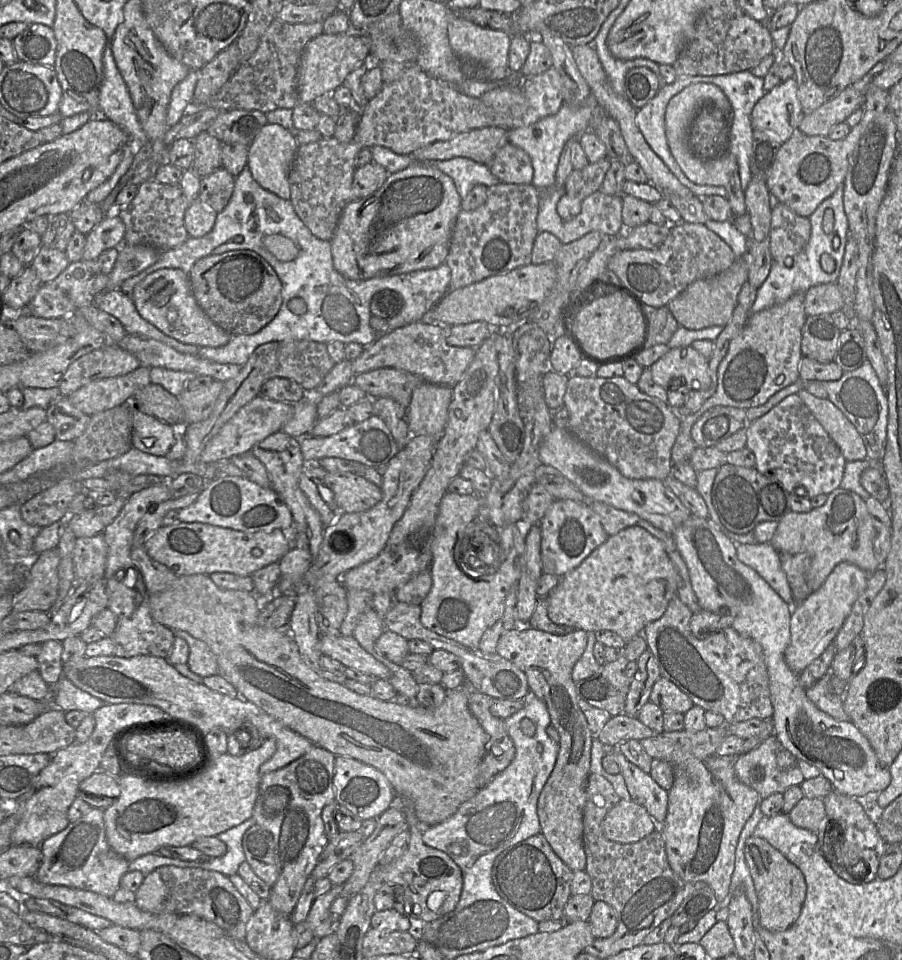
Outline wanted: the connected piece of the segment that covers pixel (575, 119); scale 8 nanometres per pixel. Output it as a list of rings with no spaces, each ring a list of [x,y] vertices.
[[[593,95],[579,107],[563,105],[560,110],[551,116],[545,117],[531,125],[508,130],[509,143],[523,149],[531,158],[534,174],[532,184],[539,191],[539,212],[537,216],[538,232],[549,232],[561,239],[563,224],[565,223],[557,212],[560,198],[566,194],[565,188],[558,187],[555,175],[561,153],[570,139],[577,139],[591,129],[591,119],[598,103]]]

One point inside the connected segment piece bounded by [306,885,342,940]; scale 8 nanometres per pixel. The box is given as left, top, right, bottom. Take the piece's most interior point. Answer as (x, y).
(318, 919)

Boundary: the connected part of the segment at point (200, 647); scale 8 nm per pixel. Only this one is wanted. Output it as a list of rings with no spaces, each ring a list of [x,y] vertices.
[[[171,629],[175,637],[184,639],[189,646],[189,658],[187,665],[189,669],[202,678],[219,674],[216,656],[208,645],[191,634],[180,630]]]

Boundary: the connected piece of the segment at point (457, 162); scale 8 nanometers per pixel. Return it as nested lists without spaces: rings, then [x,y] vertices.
[[[455,157],[449,160],[430,162],[454,181],[456,189],[463,199],[474,186],[483,184],[487,187],[501,183],[492,174],[489,167],[470,158]]]

